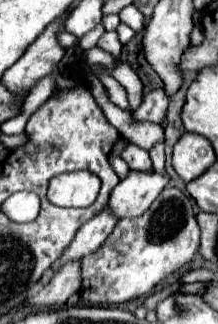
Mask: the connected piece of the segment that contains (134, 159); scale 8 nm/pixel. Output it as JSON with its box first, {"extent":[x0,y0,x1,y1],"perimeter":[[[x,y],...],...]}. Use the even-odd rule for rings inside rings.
{"extent":[121,143,151,171],"perimeter":[[[133,143],[125,145],[125,153],[121,153],[121,157],[127,161],[127,165],[131,169],[137,169],[137,171],[149,171],[151,169],[151,159],[149,159],[149,153]]]}

